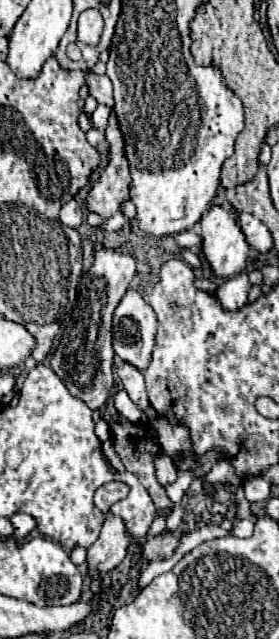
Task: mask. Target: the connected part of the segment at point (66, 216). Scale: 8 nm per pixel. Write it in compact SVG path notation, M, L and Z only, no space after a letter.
M70 200L70 202L66 202L62 206L62 210L60 210L60 222L64 226L70 226L70 228L78 228L82 224L82 210L76 204L76 200Z

